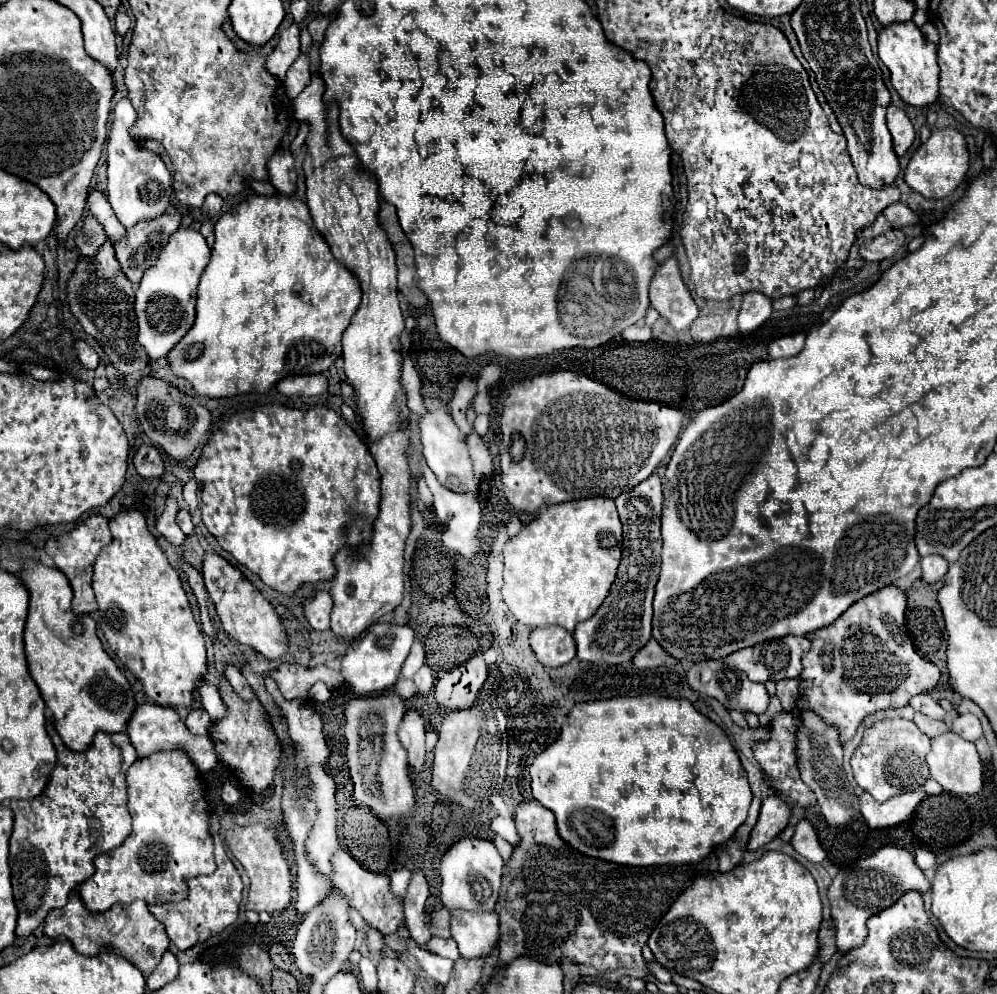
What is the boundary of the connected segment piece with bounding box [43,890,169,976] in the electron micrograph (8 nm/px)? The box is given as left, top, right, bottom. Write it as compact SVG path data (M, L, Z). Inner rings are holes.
M77 890L69 894L69 902L59 908L49 912L45 918L45 936L47 938L65 938L77 948L79 954L83 956L95 956L101 946L109 946L115 952L121 952L127 956L137 968L149 976L157 962L161 960L163 952L169 948L169 936L165 934L163 924L147 910L147 904L141 900L135 900L131 904L115 904L105 912L89 912L79 898Z

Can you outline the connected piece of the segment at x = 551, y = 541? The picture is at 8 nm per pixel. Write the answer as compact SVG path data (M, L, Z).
M585 498L585 500L577 500L577 502L565 502L565 504L555 504L555 506L549 506L545 510L539 512L539 516L527 524L515 538L511 538L505 548L503 548L503 558L505 558L505 570L501 573L501 578L505 580L505 584L501 586L501 598L507 602L509 610L515 614L515 618L525 624L525 626L549 626L549 624L557 624L569 632L575 632L575 626L583 620L589 620L597 608L603 604L603 600L607 598L609 594L609 588L615 580L615 574L617 574L617 566L619 566L619 560L621 560L621 522L619 522L619 516L617 516L617 508L615 508L615 502L611 498Z

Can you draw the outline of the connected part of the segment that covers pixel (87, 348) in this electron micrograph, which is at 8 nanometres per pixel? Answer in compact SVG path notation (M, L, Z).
M84 340L74 342L74 350L80 363L87 369L95 370L100 359L94 349Z

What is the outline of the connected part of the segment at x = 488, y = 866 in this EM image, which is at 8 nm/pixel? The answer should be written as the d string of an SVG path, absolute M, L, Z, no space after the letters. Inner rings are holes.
M463 838L455 842L441 858L439 866L439 876L441 876L441 886L439 898L441 904L447 910L493 910L497 896L499 896L499 886L501 886L501 868L505 862L501 862L501 854L497 852L495 844L489 840L481 838Z

